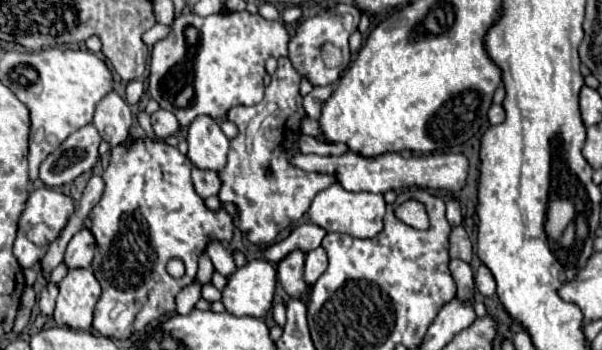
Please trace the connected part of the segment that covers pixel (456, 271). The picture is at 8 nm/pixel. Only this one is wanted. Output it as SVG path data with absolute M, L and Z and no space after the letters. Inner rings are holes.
M453 259L449 263L449 269L451 269L451 275L457 283L457 299L459 301L473 301L473 271L469 267L469 263L461 261L461 259Z

